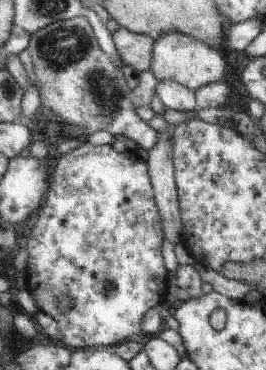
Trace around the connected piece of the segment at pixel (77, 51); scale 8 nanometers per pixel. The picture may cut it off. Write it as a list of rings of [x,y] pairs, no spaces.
[[[85,16],[57,21],[34,32],[30,35],[27,50],[35,68],[44,114],[61,123],[82,126],[89,134],[99,130],[106,130],[113,136],[119,134],[148,151],[157,144],[159,133],[136,113],[131,102],[132,90],[121,67],[115,66],[101,50]]]

